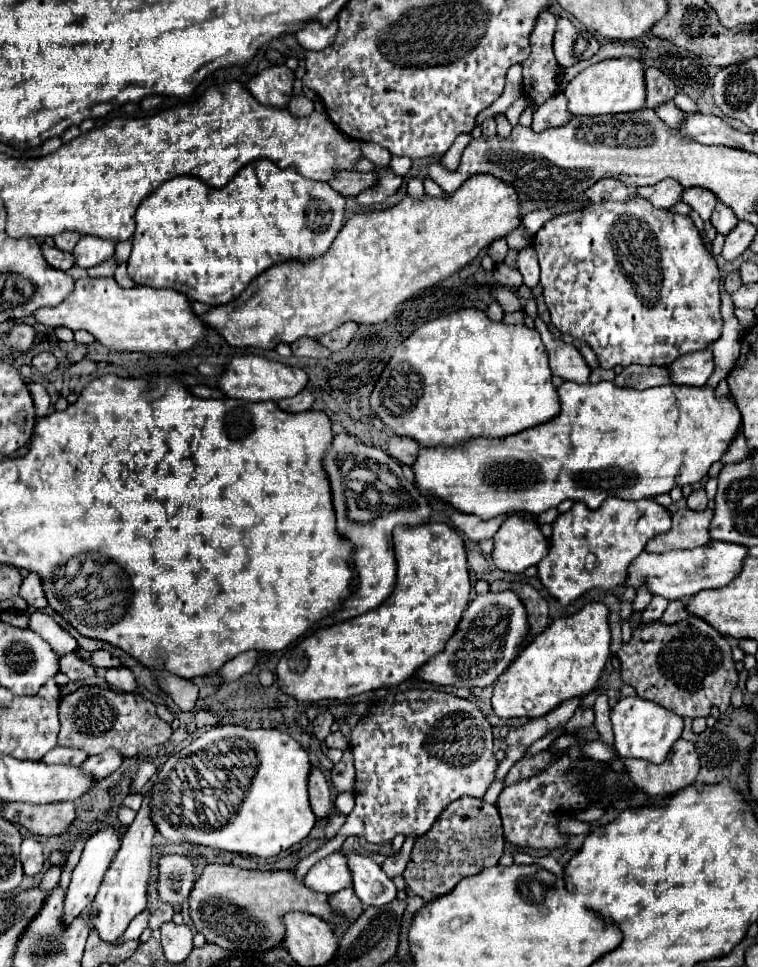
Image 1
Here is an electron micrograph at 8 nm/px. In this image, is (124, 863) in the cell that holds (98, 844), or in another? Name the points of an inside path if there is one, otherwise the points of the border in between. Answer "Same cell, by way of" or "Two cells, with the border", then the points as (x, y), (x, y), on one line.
Two cells, with the border (88, 910), (99, 891), (107, 868), (110, 868), (111, 862), (115, 859), (115, 854), (117, 854), (121, 847), (121, 838)

